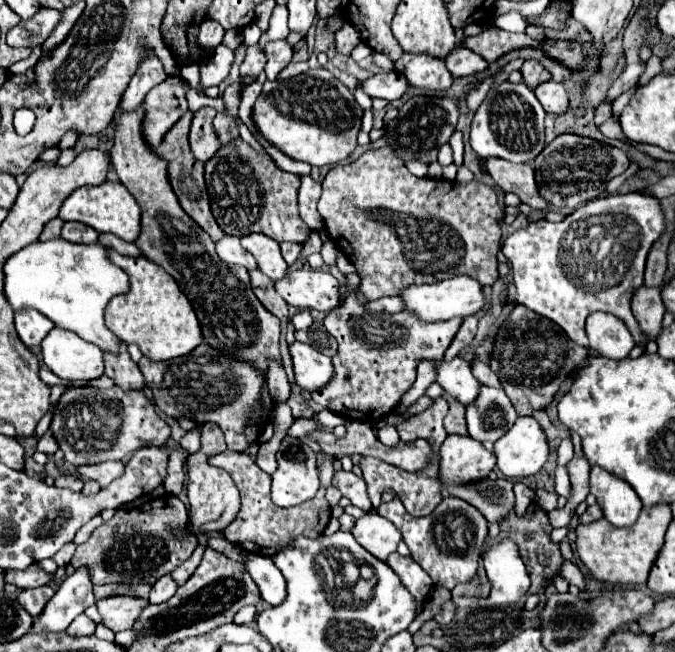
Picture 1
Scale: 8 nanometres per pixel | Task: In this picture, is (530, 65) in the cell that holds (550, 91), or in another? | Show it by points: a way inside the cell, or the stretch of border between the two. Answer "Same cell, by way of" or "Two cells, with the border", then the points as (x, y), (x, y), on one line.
Two cells, with the border (534, 90), (537, 86), (540, 86), (545, 82), (552, 81)

